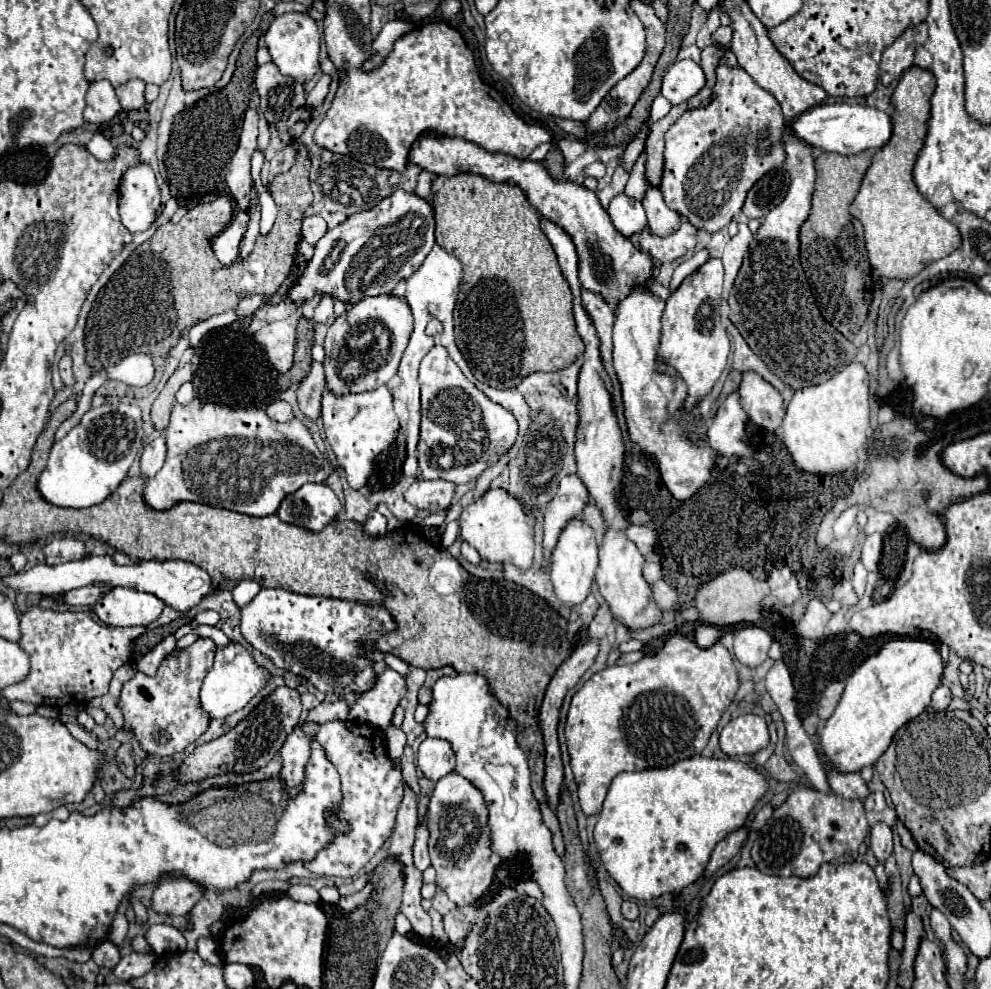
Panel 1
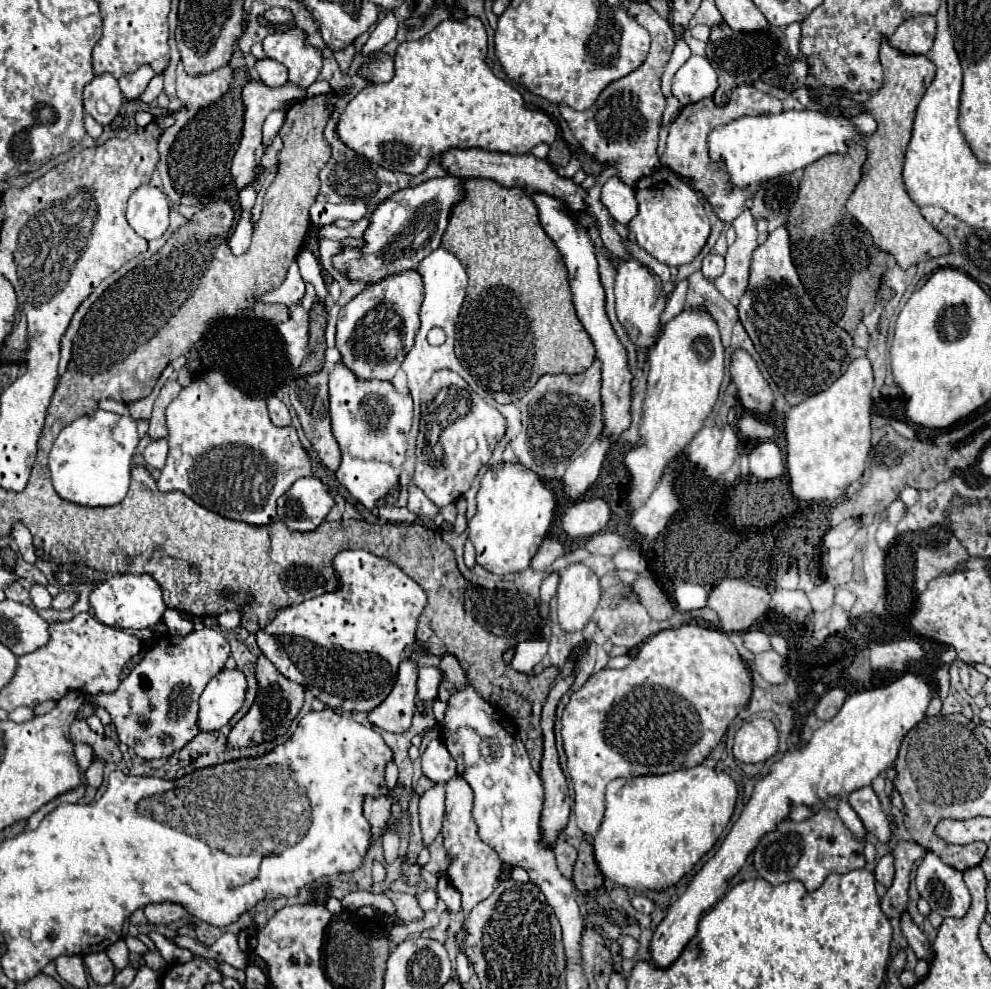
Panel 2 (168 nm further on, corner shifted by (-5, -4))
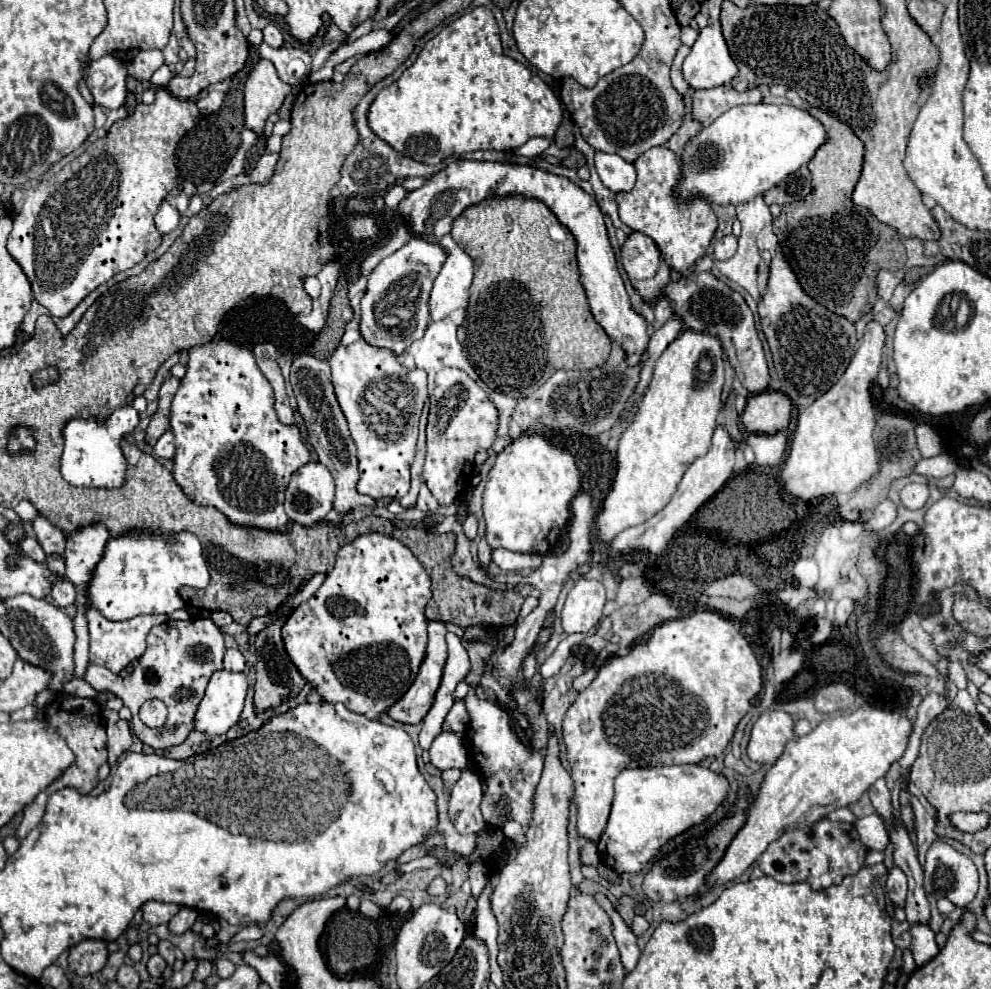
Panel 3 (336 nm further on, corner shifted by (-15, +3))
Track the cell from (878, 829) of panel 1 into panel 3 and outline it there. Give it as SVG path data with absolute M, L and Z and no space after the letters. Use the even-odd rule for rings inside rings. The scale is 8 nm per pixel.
M893 868L889 870L889 878L885 884L887 896L891 898L893 906L905 906L905 896L907 896L907 876L901 868Z

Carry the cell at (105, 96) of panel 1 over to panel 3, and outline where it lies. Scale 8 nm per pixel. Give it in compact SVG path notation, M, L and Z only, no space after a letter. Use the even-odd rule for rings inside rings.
M103 56L89 64L87 68L87 88L93 94L95 104L115 110L125 104L127 68L121 60L113 56Z

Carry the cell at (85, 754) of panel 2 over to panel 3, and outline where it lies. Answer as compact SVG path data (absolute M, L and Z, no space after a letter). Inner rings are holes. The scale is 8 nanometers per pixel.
M61 692L61 694L57 694L57 698L51 704L47 704L43 708L37 708L35 704L29 704L23 710L17 710L17 712L11 714L13 722L17 722L17 720L35 720L35 718L47 720L65 738L67 746L75 754L75 762L71 766L67 766L63 770L63 774L51 786L47 786L43 792L39 792L37 798L29 806L23 808L23 820L21 820L19 828L17 828L17 838L19 840L23 840L41 822L41 818L45 814L47 798L53 792L69 786L69 788L75 788L81 794L89 794L97 786L97 782L99 782L97 780L97 768L107 762L107 734L105 734L105 726L101 722L101 708L99 708L99 704L95 700L91 700L91 698L79 698L79 696L69 696L69 694Z

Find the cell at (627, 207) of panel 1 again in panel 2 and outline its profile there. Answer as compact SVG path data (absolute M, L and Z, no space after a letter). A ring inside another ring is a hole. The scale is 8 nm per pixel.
M611 177L603 185L601 201L609 209L609 213L613 215L613 219L619 221L621 225L629 225L631 219L639 211L639 203L637 203L637 197L635 197L635 189L629 187L629 185L625 185L617 177Z

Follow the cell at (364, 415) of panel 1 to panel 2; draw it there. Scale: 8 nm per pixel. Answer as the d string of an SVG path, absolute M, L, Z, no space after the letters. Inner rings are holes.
M337 363L329 375L329 403L331 403L331 409L329 409L331 429L341 451L341 465L335 471L335 477L343 487L347 487L347 491L359 503L363 503L367 509L375 509L377 501L383 495L387 495L389 489L399 481L399 473L401 473L405 453L407 453L409 429L413 421L411 397L399 395L395 387L387 381L361 381L353 377L353 373L345 369L345 365Z

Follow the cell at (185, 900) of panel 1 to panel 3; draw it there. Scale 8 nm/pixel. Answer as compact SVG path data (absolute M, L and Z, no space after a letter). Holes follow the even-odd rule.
M153 900L153 902L145 902L141 906L141 910L143 910L143 920L151 926L157 926L157 924L167 924L171 920L171 916L175 916L179 912L179 906Z

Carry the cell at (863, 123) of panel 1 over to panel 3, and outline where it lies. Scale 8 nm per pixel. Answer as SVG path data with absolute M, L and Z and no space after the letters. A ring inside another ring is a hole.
M745 104L745 106L733 106L731 110L723 112L717 120L713 120L709 126L701 128L683 148L683 154L679 158L681 164L681 176L673 188L677 200L691 200L691 198L703 198L709 204L743 204L755 200L755 196L761 196L769 188L777 186L783 178L799 170L799 166L807 164L815 150L827 140L827 132L823 126L809 116L805 110L795 108L791 104Z

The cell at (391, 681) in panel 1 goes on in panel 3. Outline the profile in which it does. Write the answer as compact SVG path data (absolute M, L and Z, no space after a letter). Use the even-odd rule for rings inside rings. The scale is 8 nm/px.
M433 620L429 622L429 644L423 666L417 674L413 686L405 692L405 696L389 708L389 716L403 724L419 724L429 708L435 702L435 692L441 686L443 666L447 660L447 644L445 644L445 622Z

